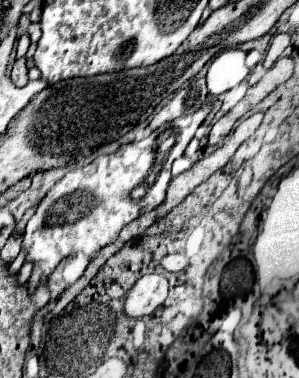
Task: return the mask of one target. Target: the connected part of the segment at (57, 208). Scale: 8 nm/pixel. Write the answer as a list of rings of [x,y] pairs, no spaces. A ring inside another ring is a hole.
[[[209,106],[199,108],[191,116],[177,118],[173,124],[173,134],[175,134],[175,144],[169,150],[163,168],[155,180],[153,186],[147,188],[145,198],[133,200],[131,190],[139,184],[145,182],[149,170],[153,168],[155,162],[155,148],[157,148],[157,136],[159,132],[153,132],[151,136],[143,138],[141,142],[131,142],[125,144],[125,148],[119,148],[115,154],[105,154],[97,156],[91,164],[69,170],[39,202],[35,214],[27,222],[25,234],[23,234],[23,250],[27,252],[25,260],[33,262],[33,272],[27,282],[27,290],[33,294],[43,278],[49,278],[53,270],[59,266],[61,260],[67,256],[75,254],[85,254],[87,258],[93,258],[101,248],[117,240],[119,232],[139,218],[141,214],[155,210],[159,204],[163,204],[167,186],[171,182],[171,164],[175,158],[183,156],[187,144],[195,136],[195,130],[201,126],[205,116],[209,114]]]

